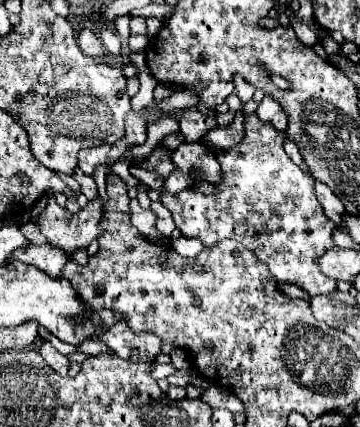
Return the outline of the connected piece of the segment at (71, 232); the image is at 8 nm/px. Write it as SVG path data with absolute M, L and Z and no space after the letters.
M99 198L89 202L77 214L71 214L67 208L57 206L55 200L49 200L47 208L41 212L39 230L49 244L61 248L71 258L77 250L85 250L99 236L101 214L103 208Z

